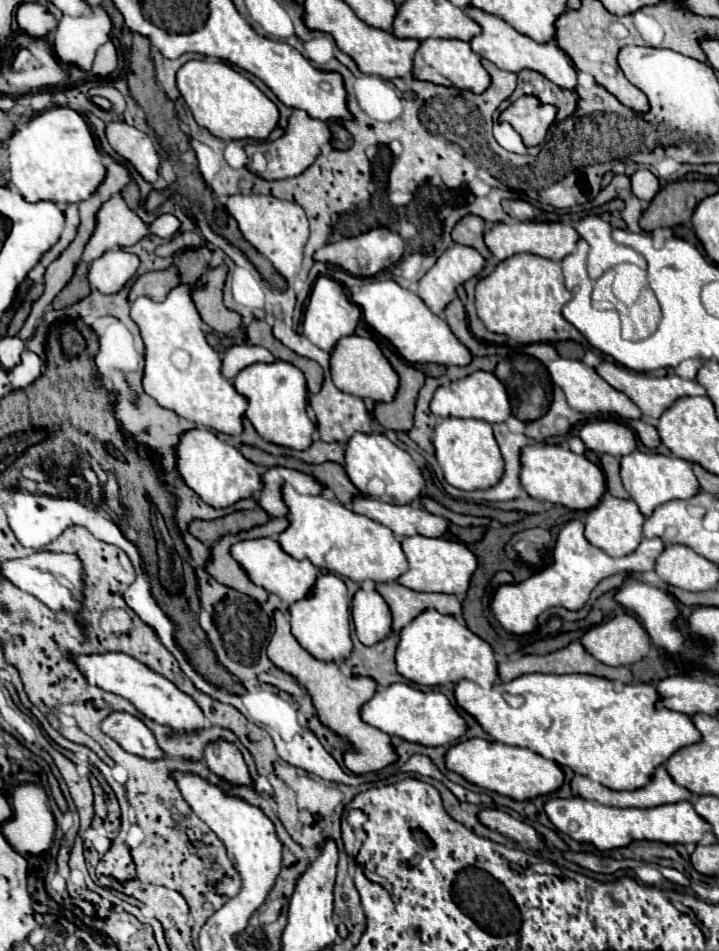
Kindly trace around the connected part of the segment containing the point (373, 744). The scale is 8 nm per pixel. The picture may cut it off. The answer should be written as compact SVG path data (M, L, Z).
M280 611L274 613L274 621L276 621L276 631L274 631L274 635L268 643L268 657L276 667L280 667L282 671L294 675L308 689L308 693L314 701L314 707L318 711L320 721L352 743L354 751L344 755L344 765L352 773L368 773L368 771L378 771L378 769L394 763L396 753L392 749L390 737L386 733L378 731L376 727L366 725L360 719L360 707L374 695L376 683L370 677L358 677L358 679L356 677L346 677L336 663L326 663L326 661L320 661L320 659L312 657L294 639L294 635L290 631L290 623Z

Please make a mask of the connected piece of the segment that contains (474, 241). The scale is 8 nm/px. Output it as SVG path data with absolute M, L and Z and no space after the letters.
M466 215L464 219L460 219L452 231L452 239L458 245L468 245L474 247L486 261L494 261L492 253L488 251L488 247L484 245L482 239L484 233L484 219L478 215Z

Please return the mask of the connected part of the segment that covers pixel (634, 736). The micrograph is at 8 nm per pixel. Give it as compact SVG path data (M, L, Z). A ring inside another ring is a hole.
M530 673L530 675L522 675L522 677L516 677L514 681L510 683L496 683L492 685L490 689L482 689L480 685L476 685L474 681L468 681L468 679L462 679L456 683L456 689L454 689L454 697L456 697L456 703L466 711L470 713L480 725L482 729L492 735L496 741L500 743L506 743L506 745L516 745L516 747L526 747L550 761L556 761L558 765L562 767L570 767L574 773L580 773L580 775L586 775L590 777L592 781L598 781L602 785L606 785L608 789L614 789L614 791L624 791L624 789L640 789L642 785L646 785L646 781L650 781L650 775L654 773L654 769L658 765L662 765L674 751L678 751L680 747L684 745L692 745L692 743L698 743L700 741L700 733L698 729L694 727L692 719L684 713L676 713L676 711L670 711L670 709L656 709L654 703L658 699L658 693L652 685L622 685L618 681L610 681L606 677L594 677L594 675L542 675L542 673Z

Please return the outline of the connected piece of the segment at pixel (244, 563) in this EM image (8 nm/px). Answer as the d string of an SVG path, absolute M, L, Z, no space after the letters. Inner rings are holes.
M262 537L262 539L250 539L250 541L238 541L230 549L232 557L238 561L238 565L246 571L250 581L254 585L264 587L270 593L276 593L282 601L294 603L308 595L310 587L314 585L318 577L318 569L308 559L294 559L288 553L282 551L278 541L274 537Z

